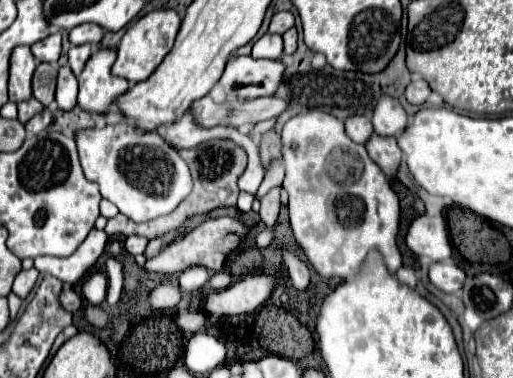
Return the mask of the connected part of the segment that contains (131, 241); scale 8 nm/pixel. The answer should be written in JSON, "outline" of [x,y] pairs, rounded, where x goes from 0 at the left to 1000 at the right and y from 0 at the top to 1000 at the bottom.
{"outline":[[[271,622],[248,627],[248,638],[244,638],[244,659],[248,659],[255,675],[279,669],[283,653],[287,653],[287,632],[283,632],[283,627],[271,627]]]}

